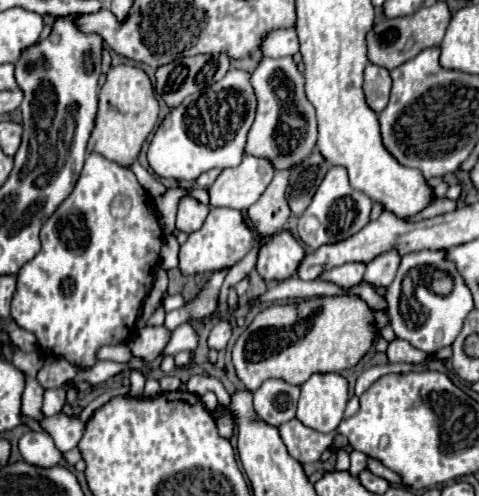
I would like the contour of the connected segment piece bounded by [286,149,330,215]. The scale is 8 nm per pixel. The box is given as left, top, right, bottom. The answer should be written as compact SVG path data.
M316 149L300 167L296 167L290 173L286 201L294 215L302 215L306 211L306 207L312 201L312 195L316 193L318 185L322 183L328 167L330 167L330 163Z

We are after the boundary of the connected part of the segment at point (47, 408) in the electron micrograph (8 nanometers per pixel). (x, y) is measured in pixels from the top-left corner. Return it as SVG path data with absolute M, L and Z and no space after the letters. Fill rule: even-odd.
M64 387L48 389L48 391L44 393L44 405L42 405L42 411L44 411L44 415L58 413L58 411L62 409L64 403L66 403L66 389L64 389Z

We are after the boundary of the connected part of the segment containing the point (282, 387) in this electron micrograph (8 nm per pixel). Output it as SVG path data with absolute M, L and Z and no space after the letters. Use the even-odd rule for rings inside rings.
M268 379L258 391L254 391L254 409L260 419L268 419L270 425L282 425L296 417L300 387L282 379Z

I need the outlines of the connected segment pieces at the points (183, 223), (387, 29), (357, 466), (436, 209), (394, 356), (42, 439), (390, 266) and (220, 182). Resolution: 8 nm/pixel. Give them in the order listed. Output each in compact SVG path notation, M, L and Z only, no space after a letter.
M184 197L180 201L180 207L178 207L178 219L176 219L176 229L184 231L184 233L192 233L192 231L198 231L206 217L208 217L208 211L210 207L192 199L192 197Z
M442 1L434 3L432 7L422 7L414 15L408 15L408 17L386 19L386 21L374 25L374 29L368 33L368 59L376 65L394 69L394 67L406 63L408 59L416 57L422 49L440 45L450 19L452 19L452 15L450 15L446 3L442 3Z
M352 451L350 453L350 461L352 461L352 465L350 465L348 471L352 475L360 475L368 467L368 455L364 455L362 451Z
M445 195L442 198L438 198L438 199L435 198L433 203L428 205L418 214L411 216L409 218L406 218L405 220L409 222L418 222L423 219L432 218L440 214L454 211L456 207L457 207L456 201L447 198Z
M396 339L388 345L388 351L386 351L388 361L390 363L398 363L398 361L410 361L410 363L422 363L426 361L426 353L412 347L408 341L404 339Z
M30 431L20 439L18 447L20 447L24 461L30 463L30 465L50 469L50 467L56 467L56 465L62 463L62 453L54 445L54 441L48 433Z
M392 247L390 251L378 255L376 259L372 259L368 263L364 279L378 287L388 287L392 283L392 279L396 277L398 265L400 265L400 253L396 251L396 247Z
M244 155L238 167L222 169L214 185L208 187L210 205L246 211L258 201L272 177L274 169L266 159Z

